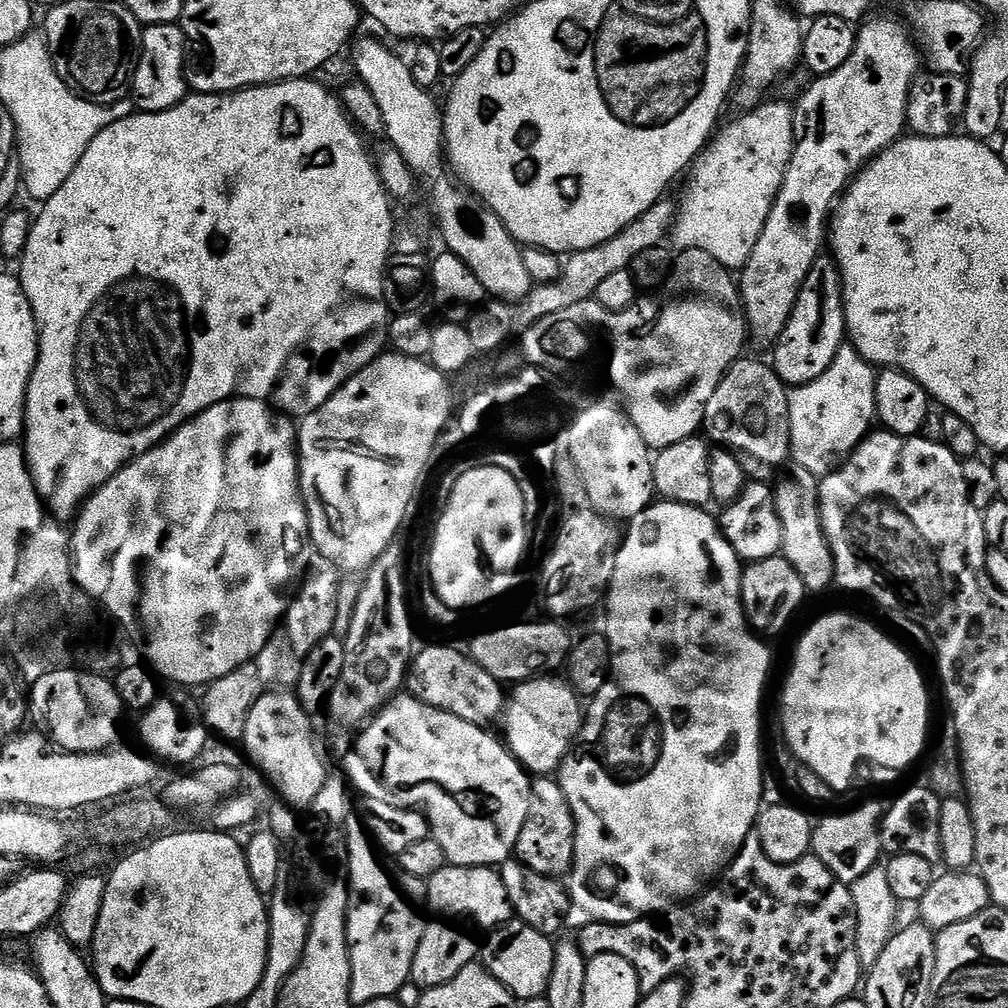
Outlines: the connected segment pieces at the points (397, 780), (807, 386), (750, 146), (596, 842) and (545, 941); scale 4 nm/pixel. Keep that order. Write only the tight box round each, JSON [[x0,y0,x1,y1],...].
[[343,694,532,868],[789,346,877,478],[670,103,796,270],[558,500,772,930],[482,918,556,1002]]

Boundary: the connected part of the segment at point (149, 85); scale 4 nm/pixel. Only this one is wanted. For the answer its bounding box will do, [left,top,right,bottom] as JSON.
[130,23,189,112]

